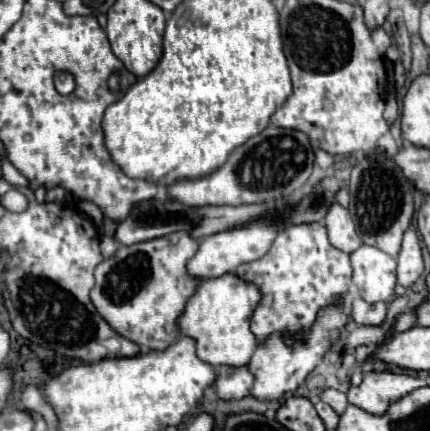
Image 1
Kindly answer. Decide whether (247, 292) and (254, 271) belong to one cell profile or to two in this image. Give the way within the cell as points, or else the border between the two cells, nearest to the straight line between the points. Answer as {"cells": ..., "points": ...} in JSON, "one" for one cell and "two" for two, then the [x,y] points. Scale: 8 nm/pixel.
{"cells":"two","points":[[235,271],[237,276],[240,276],[243,280],[256,284],[262,294],[261,303],[257,306],[256,311],[253,312],[251,320]]}

